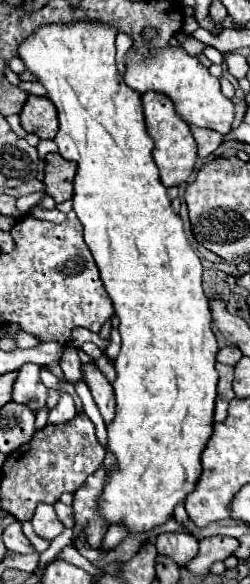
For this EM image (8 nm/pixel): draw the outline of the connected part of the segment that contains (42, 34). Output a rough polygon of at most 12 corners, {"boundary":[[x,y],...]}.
{"boundary":[[116,29],[20,45],[120,319],[128,535],[196,489],[218,343]]}

